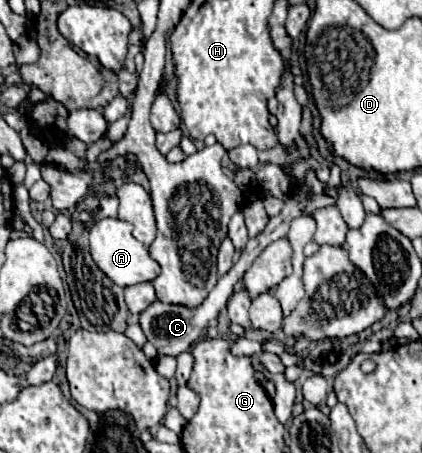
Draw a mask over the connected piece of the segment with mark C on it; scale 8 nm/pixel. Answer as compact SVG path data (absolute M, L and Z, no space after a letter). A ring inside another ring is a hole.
M297 193L295 197L287 199L285 201L285 207L281 209L281 213L277 217L271 217L265 231L253 239L249 239L245 251L241 253L239 261L231 267L231 271L223 277L219 277L217 285L213 287L213 291L207 295L207 299L197 305L197 307L185 307L185 305L173 305L173 303L161 303L161 301L155 301L151 303L143 313L141 313L141 329L143 333L147 335L149 343L155 345L157 353L159 355L171 355L171 357L177 357L179 353L183 351L189 351L189 347L199 341L205 333L205 327L217 319L217 315L225 309L229 297L233 295L233 289L237 285L237 281L243 277L243 273L251 267L251 263L255 261L255 257L273 241L281 239L281 237L287 237L287 231L289 231L289 223L291 219L295 217L301 217L301 215L309 215L309 213L315 213L317 209L323 209L323 207L329 207L329 205L335 205L335 197L331 195L313 195L313 193Z

